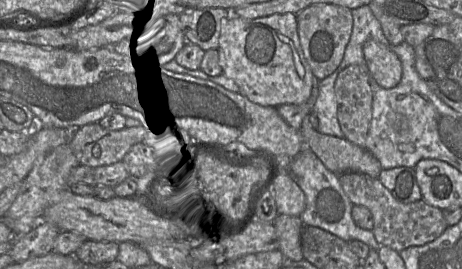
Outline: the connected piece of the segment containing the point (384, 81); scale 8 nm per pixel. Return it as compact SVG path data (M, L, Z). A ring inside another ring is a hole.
M367 40L363 53L370 76L383 88L396 87L402 78L402 64L392 51L392 45L384 45L375 40Z

